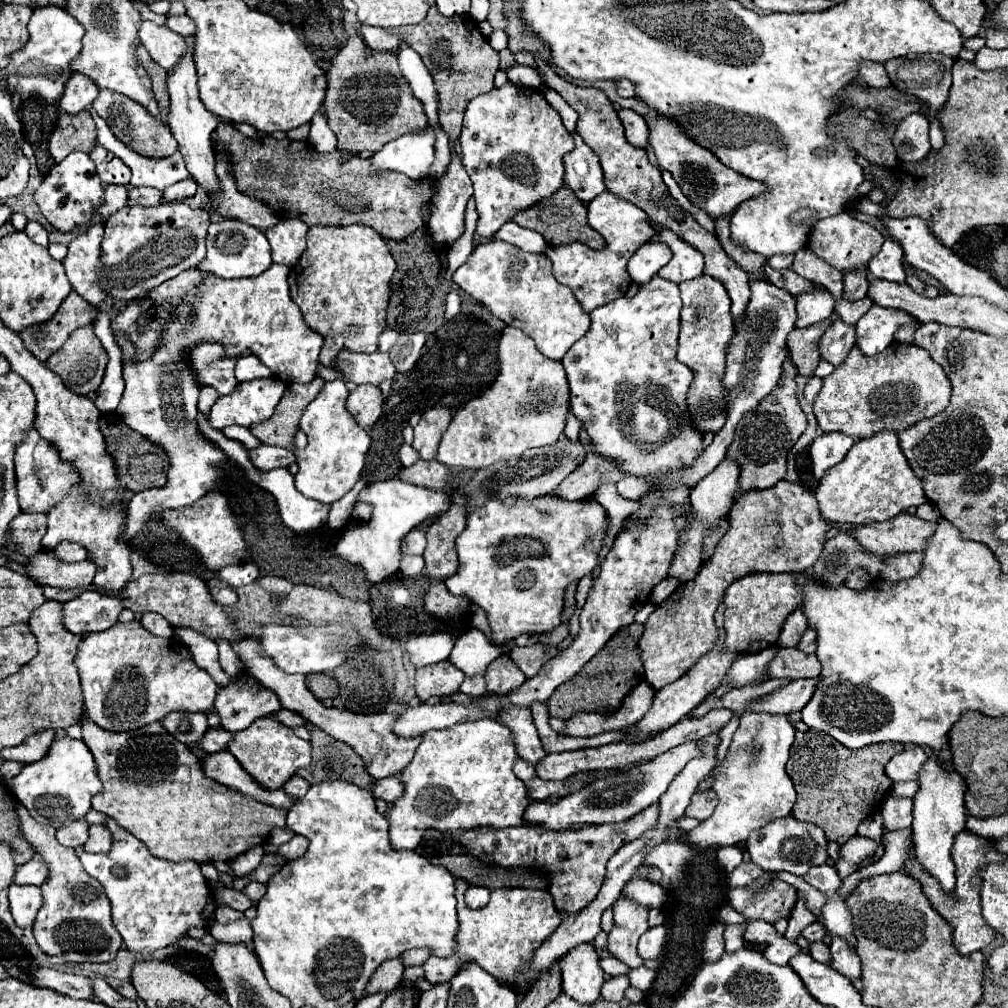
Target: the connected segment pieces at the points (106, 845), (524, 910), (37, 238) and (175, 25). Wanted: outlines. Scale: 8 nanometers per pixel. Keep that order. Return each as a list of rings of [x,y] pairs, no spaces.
[[[89,826],[89,838],[83,844],[85,852],[101,852],[107,854],[113,846],[113,836],[105,826]]]
[[[455,880],[459,932],[456,934],[457,954],[453,958],[429,956],[423,962],[425,980],[431,984],[447,982],[455,976],[459,962],[475,960],[485,972],[495,976],[499,982],[519,982],[527,986],[521,976],[517,976],[527,962],[531,962],[535,948],[555,932],[561,924],[561,914],[557,912],[549,890],[527,890],[527,888],[497,888],[491,892],[491,900],[481,910],[471,910],[464,902],[465,890],[469,884],[465,880]]]
[[[28,221],[24,229],[24,232],[36,244],[48,247],[49,245],[48,232],[39,223],[34,221]]]
[[[187,14],[177,16],[177,18],[175,16],[167,18],[167,28],[181,34],[181,36],[193,36],[195,34],[195,22]]]

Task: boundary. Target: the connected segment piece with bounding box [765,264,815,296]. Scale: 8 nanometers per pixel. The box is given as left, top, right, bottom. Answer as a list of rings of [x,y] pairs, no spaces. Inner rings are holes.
[[[765,264],[765,272],[769,274],[771,284],[775,284],[775,286],[787,290],[787,292],[791,292],[793,296],[795,296],[795,294],[801,294],[801,292],[805,292],[805,290],[811,290],[811,286],[815,284],[815,282],[811,282],[811,280],[799,276],[799,274],[793,272],[793,270],[777,272],[777,270],[773,270],[773,268],[769,268],[769,266]]]

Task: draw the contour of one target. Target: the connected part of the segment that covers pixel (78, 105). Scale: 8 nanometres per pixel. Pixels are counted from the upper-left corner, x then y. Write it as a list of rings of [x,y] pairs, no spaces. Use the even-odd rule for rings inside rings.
[[[73,74],[73,78],[69,78],[67,88],[65,88],[65,96],[61,98],[59,106],[67,112],[67,114],[79,114],[81,110],[91,110],[93,100],[97,98],[99,88],[95,82],[91,82],[91,78],[85,78],[85,74]]]

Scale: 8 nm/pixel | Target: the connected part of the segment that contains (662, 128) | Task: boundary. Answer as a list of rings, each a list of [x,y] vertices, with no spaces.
[[[657,116],[657,126],[649,134],[649,144],[653,146],[653,150],[657,154],[659,166],[663,166],[665,170],[669,170],[673,174],[675,182],[681,186],[681,192],[699,210],[707,212],[713,222],[717,222],[721,216],[727,216],[743,200],[759,196],[765,190],[765,186],[761,182],[743,178],[741,174],[723,166],[707,148],[701,148],[695,142],[689,142],[689,138],[669,118]]]

